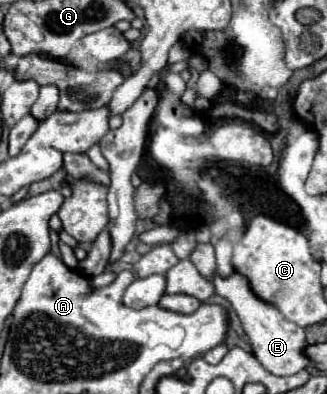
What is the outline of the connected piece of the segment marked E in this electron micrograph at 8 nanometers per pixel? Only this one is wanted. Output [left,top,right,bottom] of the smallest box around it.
[214,271,310,375]

